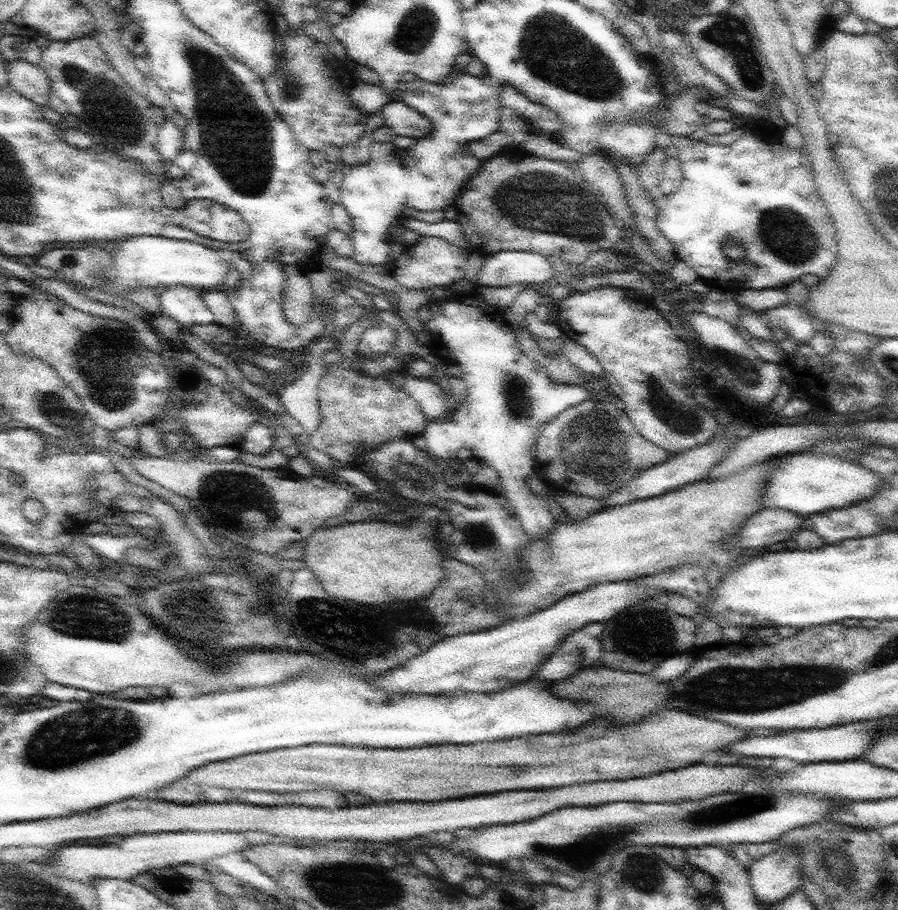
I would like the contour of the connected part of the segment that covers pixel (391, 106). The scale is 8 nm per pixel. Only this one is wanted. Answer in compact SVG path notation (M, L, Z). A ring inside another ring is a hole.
M391 101L385 104L380 113L384 125L395 130L397 136L424 138L431 133L432 123L417 108L408 106L404 101Z

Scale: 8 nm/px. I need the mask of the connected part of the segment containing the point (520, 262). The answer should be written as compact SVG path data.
M503 250L484 257L481 280L485 286L500 288L524 283L532 286L552 279L552 262L537 252Z

